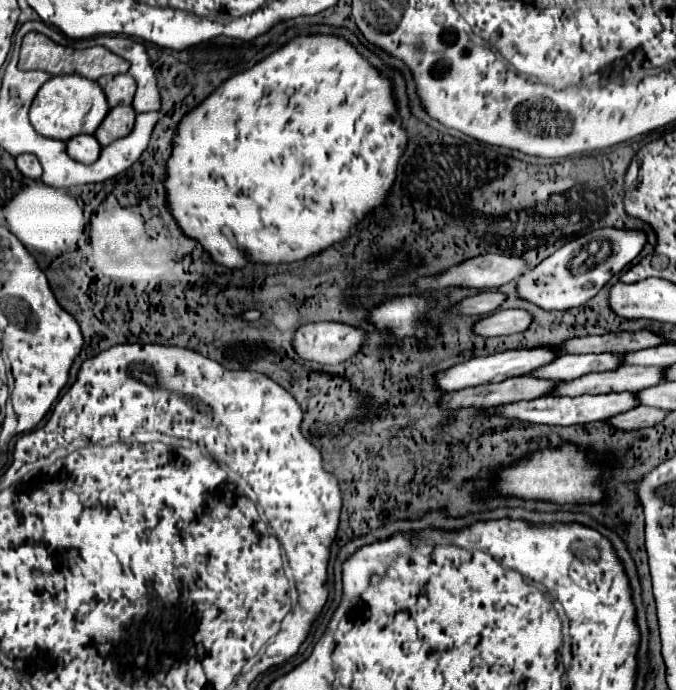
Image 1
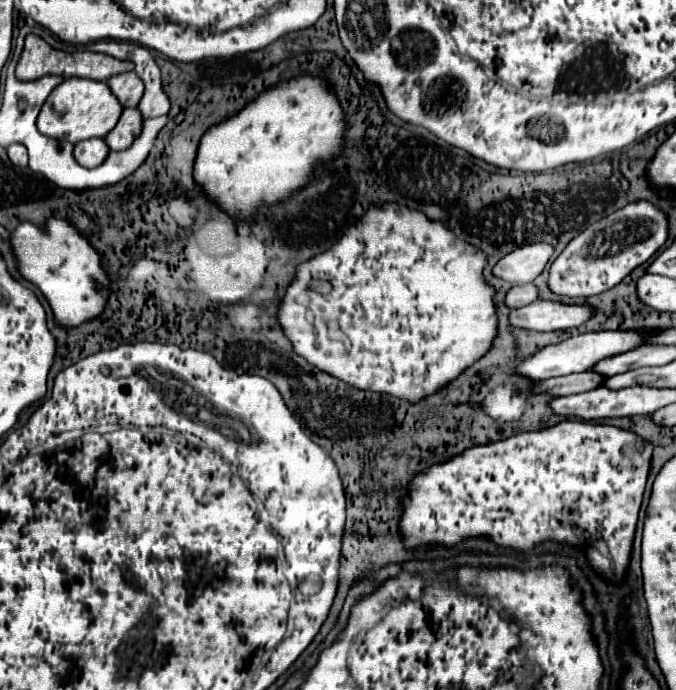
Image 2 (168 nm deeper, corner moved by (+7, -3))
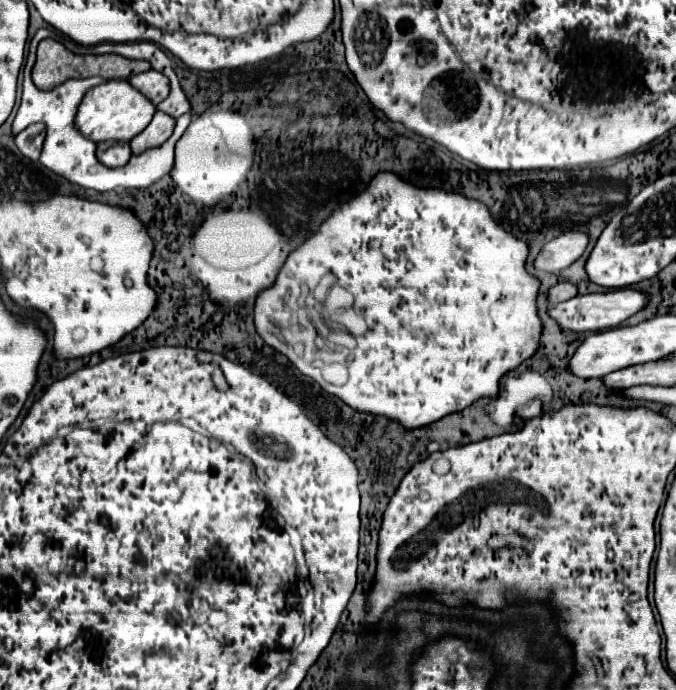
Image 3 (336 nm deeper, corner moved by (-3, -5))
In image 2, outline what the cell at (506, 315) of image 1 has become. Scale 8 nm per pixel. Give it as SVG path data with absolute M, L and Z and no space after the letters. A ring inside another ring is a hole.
M534 301L526 307L514 309L510 313L510 321L520 329L534 331L558 331L580 327L584 321L592 319L596 313L590 305L568 305L558 301Z

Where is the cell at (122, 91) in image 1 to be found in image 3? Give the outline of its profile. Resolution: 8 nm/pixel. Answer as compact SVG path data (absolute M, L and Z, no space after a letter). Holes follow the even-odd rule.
M154 69L130 77L128 83L134 89L138 89L146 99L150 99L152 105L158 105L162 99L166 99L168 97L168 91L170 91L168 79L162 73L154 71Z

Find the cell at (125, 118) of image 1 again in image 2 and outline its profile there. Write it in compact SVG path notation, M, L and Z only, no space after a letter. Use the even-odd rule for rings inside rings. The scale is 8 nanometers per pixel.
M126 109L118 121L118 125L104 137L106 145L112 151L122 151L132 145L132 141L142 133L142 113L138 109Z

